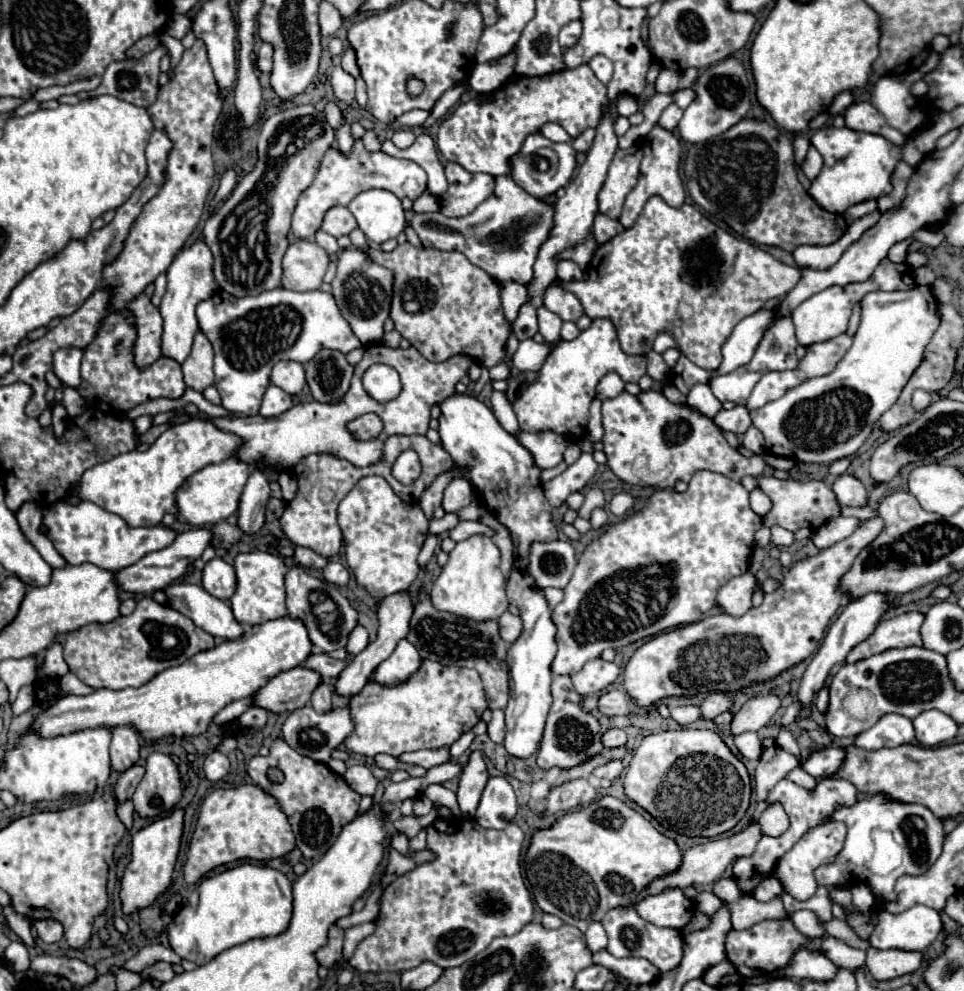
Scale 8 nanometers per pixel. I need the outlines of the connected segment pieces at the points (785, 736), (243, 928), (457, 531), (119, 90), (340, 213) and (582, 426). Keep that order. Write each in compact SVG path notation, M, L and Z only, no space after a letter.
M781 728L781 730L779 730L779 734L775 736L775 744L777 744L777 746L781 746L783 750L787 750L787 752L795 754L795 756L799 758L799 746L797 746L797 742L795 742L795 736L793 736L789 730Z
M243 862L235 868L205 878L173 916L169 924L169 944L185 960L201 966L227 948L253 938L277 936L291 920L293 894L287 876L275 868Z
M459 522L459 524L449 532L449 536L451 536L455 542L459 542L459 540L465 540L467 536L471 536L473 532L483 532L483 534L487 534L487 536L495 534L495 530L489 528L489 526L485 526L485 524L479 524L479 522Z
M159 44L143 58L111 62L103 74L101 86L93 94L111 94L139 108L149 108L159 92L159 62L169 50Z
M333 206L325 214L321 230L325 230L327 234L339 238L343 234L349 234L355 226L357 226L357 220L353 218L353 214L345 206Z
M595 318L593 324L583 330L575 340L561 340L555 350L549 354L549 358L545 360L545 364L541 366L541 378L531 384L513 404L513 410L517 414L519 426L523 432L543 432L543 430L553 430L559 432L563 436L567 436L569 440L581 440L585 436L587 430L587 420L589 420L589 404L595 398L595 388L599 384L599 380L609 374L609 372L617 372L621 376L623 382L637 382L645 372L647 372L647 364L643 356L631 356L625 354L619 346L617 340L617 328L611 320L607 318Z

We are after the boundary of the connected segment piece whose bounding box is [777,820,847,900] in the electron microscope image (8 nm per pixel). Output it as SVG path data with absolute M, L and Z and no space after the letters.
M829 820L825 826L811 828L791 850L787 850L779 858L777 878L779 878L779 882L783 884L783 888L787 893L797 900L807 900L815 894L818 884L814 877L814 870L821 862L827 862L827 858L835 858L837 856L837 852L843 846L845 832L847 832L847 828L845 828L843 822Z

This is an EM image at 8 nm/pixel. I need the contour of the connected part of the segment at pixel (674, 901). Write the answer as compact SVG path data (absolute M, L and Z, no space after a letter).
M667 888L659 894L649 894L635 904L637 914L655 924L665 928L681 930L695 912L695 902L683 894L681 888Z

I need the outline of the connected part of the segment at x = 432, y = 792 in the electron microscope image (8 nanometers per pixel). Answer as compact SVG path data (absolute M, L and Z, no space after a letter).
M431 784L431 786L425 788L425 796L427 796L429 800L433 800L435 804L441 804L441 806L451 808L453 814L459 816L459 808L457 808L457 796L455 796L455 792L443 788L441 784Z

